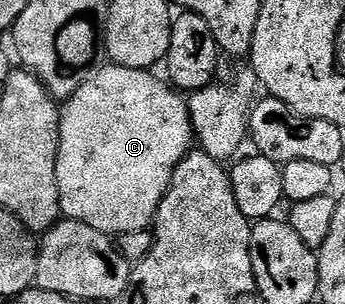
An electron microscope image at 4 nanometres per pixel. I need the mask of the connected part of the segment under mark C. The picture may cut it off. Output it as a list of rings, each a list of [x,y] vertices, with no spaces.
[[[103,65],[96,70],[95,74],[85,80],[81,89],[77,89],[77,93],[73,93],[71,99],[62,104],[59,117],[59,152],[57,153],[57,189],[59,190],[59,210],[62,218],[81,221],[85,225],[89,225],[89,229],[97,229],[112,237],[146,231],[154,224],[157,209],[161,205],[165,193],[171,188],[171,178],[177,165],[193,147],[193,132],[187,100],[176,88],[168,85],[162,78],[160,79],[150,70],[142,71],[141,69]]]

